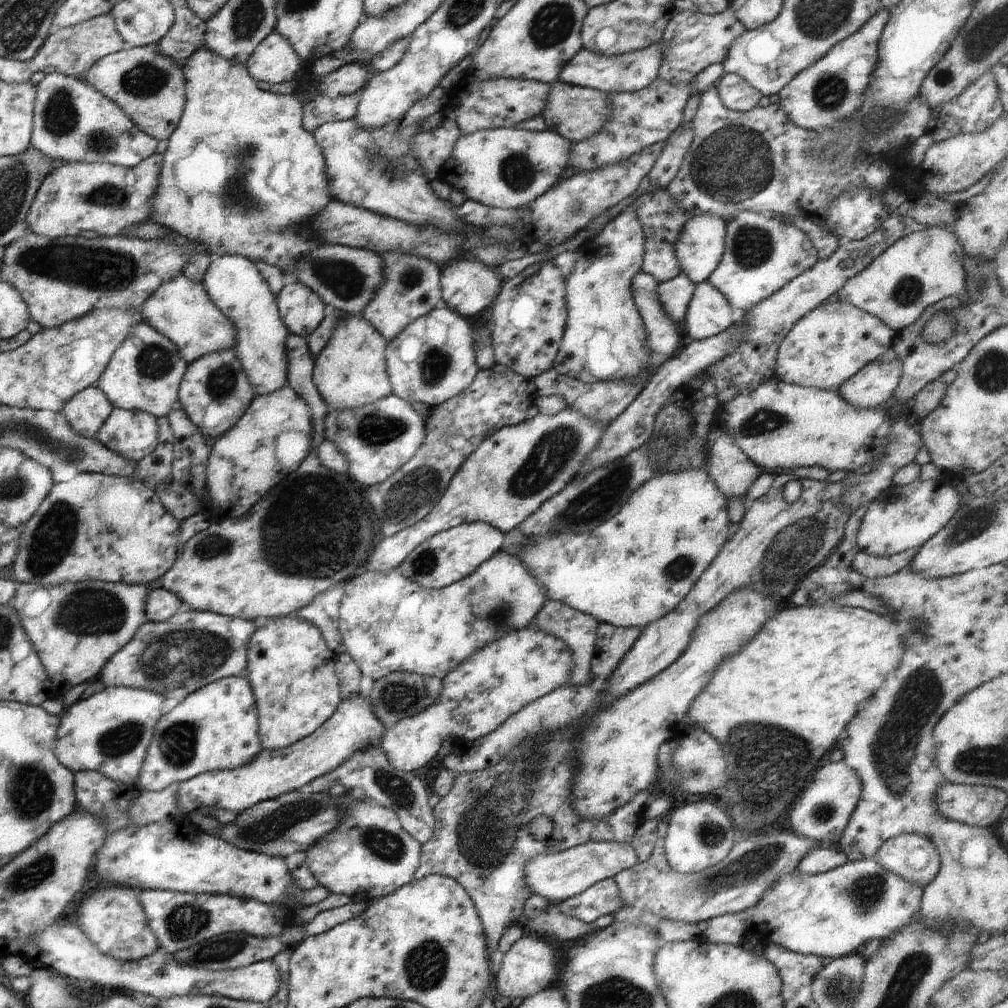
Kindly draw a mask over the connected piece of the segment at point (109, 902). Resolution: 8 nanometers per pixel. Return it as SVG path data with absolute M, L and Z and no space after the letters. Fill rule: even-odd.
M104 886L80 906L80 916L74 924L96 950L122 962L137 962L160 949L158 940L149 928L143 907L137 900L137 890L123 886Z

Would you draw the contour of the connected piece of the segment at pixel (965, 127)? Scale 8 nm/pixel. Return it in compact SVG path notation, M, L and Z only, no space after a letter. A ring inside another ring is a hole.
M991 71L978 78L957 98L940 104L940 106L934 106L931 110L932 117L928 122L926 133L930 134L934 141L947 140L960 134L980 134L980 132L988 130L1004 113L1002 102L998 96L996 78Z

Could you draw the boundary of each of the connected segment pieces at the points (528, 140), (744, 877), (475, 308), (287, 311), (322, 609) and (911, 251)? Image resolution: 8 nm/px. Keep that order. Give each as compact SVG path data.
M502 127L462 134L451 163L440 172L440 180L464 192L467 200L488 208L519 208L534 202L566 176L570 144L550 130L535 132Z
M777 829L758 838L736 843L723 862L697 874L681 874L668 866L664 855L663 838L655 843L650 860L638 863L628 870L616 874L613 880L624 900L622 910L614 914L613 922L656 925L662 918L686 923L706 922L724 914L740 914L756 906L764 892L780 878L793 874L800 860L810 850L826 846L816 840L805 838L794 832Z
M457 257L441 269L441 304L451 307L458 314L471 320L472 316L481 314L498 296L501 290L502 277L492 272L483 262L477 262L473 257Z
M289 281L276 297L278 311L291 334L307 338L325 318L326 305L304 284Z
M334 586L332 590L318 594L312 604L308 604L294 613L300 620L306 620L320 630L324 642L335 656L346 653L338 630L338 608L343 595L342 586Z
M936 226L907 235L884 250L865 270L850 278L840 290L840 301L848 302L898 332L911 326L928 306L957 297L962 303L971 299L966 292L962 264L962 244L950 230Z

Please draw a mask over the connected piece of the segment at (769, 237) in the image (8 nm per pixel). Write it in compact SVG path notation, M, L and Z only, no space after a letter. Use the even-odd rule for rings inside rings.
M744 211L727 220L726 229L723 258L707 282L728 300L737 314L752 310L818 260L810 238L778 217L766 218L762 213Z

